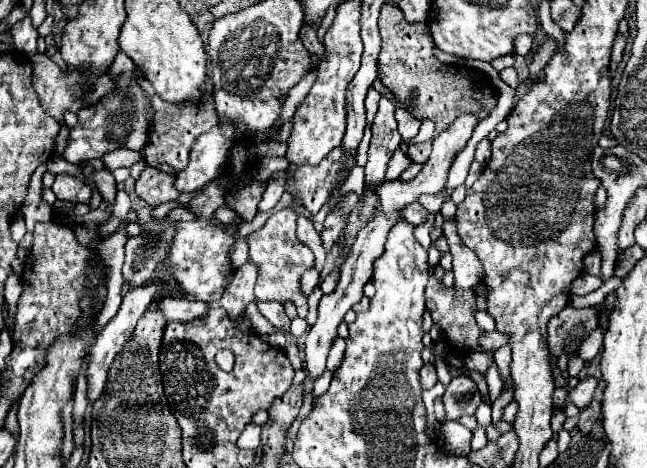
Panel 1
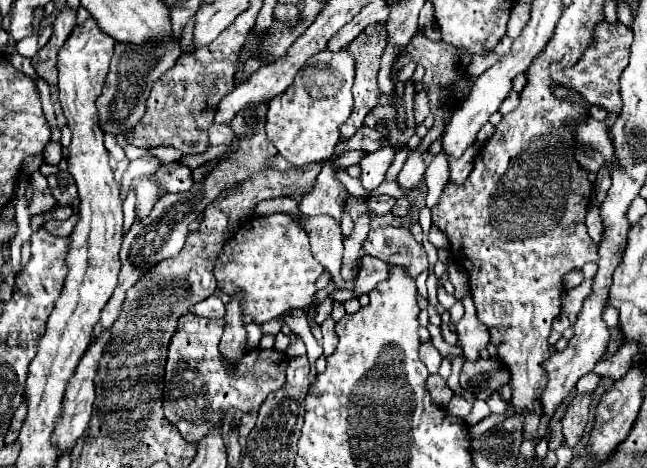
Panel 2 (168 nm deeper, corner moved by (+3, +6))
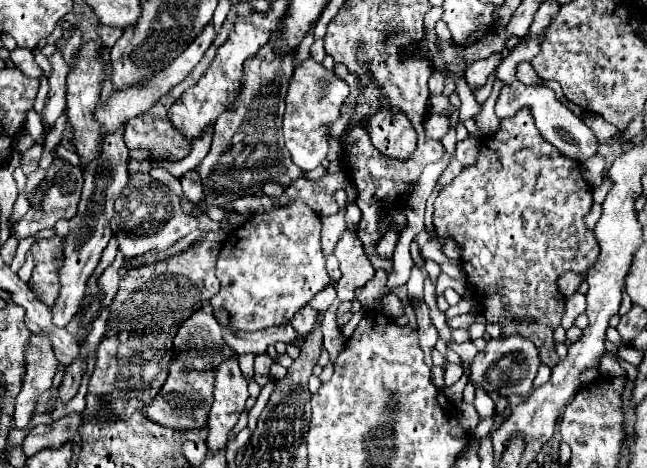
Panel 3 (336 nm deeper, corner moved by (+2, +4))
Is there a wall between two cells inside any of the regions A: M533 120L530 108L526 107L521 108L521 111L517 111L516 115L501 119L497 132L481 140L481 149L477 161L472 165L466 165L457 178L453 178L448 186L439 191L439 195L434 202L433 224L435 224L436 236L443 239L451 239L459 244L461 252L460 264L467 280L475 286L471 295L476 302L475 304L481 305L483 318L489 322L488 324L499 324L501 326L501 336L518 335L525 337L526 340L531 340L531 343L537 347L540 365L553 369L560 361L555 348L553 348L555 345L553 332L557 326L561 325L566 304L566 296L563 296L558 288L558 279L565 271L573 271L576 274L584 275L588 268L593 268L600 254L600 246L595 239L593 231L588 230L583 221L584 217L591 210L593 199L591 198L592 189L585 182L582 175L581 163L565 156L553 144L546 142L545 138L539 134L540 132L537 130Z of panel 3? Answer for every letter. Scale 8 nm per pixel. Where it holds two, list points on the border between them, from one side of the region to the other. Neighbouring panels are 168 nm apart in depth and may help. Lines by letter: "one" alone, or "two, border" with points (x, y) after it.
A: one

